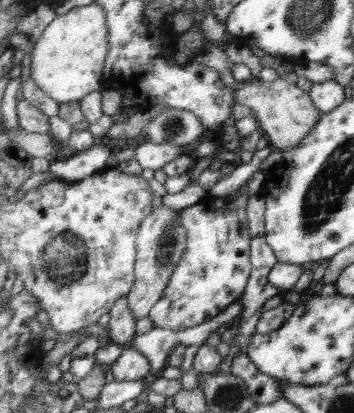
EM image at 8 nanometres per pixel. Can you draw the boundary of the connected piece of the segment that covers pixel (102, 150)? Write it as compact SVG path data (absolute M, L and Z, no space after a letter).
M99 142L88 150L77 152L67 158L54 159L50 170L58 177L68 181L81 181L107 168L114 151L112 144Z

